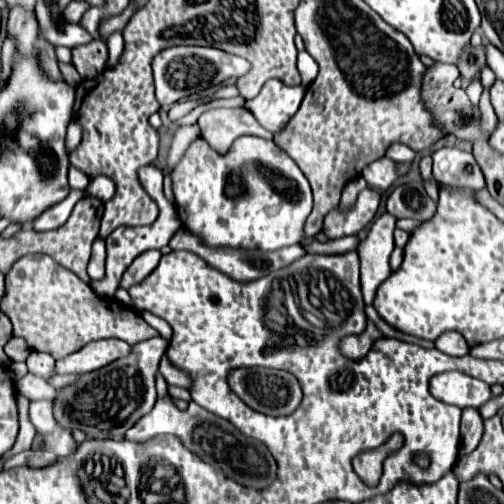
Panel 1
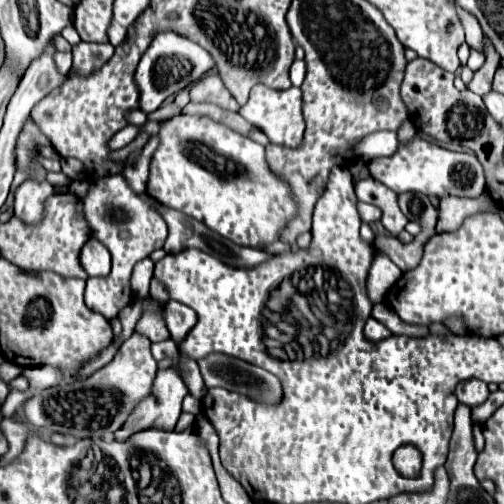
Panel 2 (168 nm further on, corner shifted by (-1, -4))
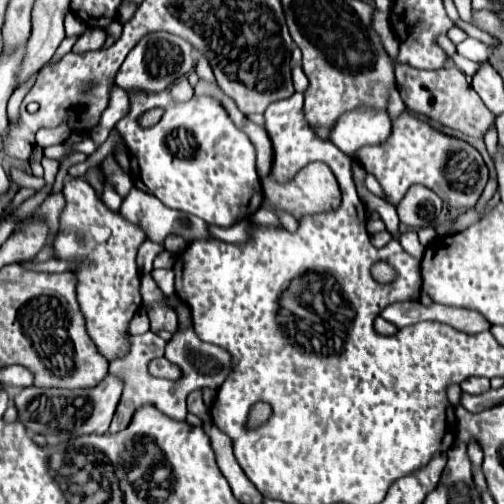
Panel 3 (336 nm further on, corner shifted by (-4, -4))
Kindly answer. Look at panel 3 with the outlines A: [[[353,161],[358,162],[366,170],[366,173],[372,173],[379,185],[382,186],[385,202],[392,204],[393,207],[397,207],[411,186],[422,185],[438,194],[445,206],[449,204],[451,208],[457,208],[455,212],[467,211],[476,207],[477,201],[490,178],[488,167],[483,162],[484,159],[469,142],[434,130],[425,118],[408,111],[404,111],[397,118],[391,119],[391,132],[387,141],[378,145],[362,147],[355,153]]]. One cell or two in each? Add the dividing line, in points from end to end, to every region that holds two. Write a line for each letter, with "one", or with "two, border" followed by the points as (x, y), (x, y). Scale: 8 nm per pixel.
A: one

